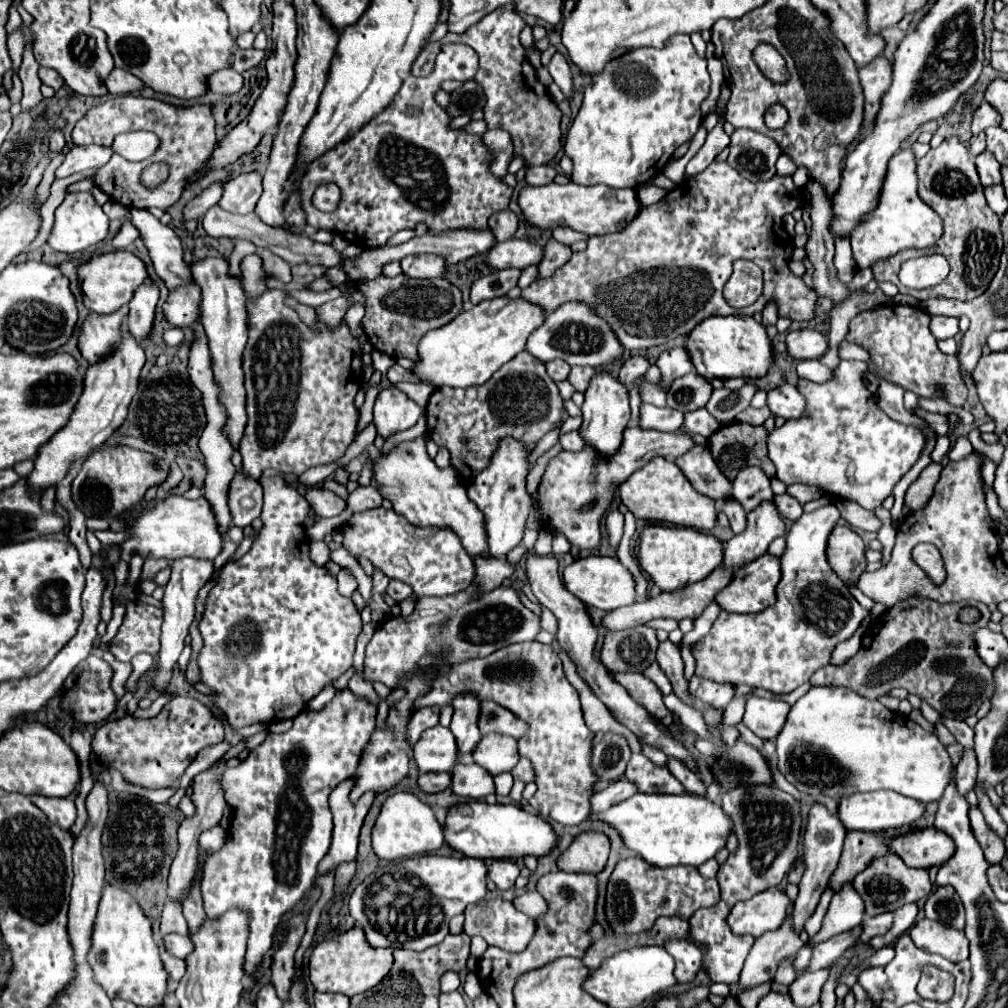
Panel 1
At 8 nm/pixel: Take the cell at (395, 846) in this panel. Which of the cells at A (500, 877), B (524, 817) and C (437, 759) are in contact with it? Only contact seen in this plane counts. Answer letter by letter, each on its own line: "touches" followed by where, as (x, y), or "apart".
A: apart
B: touches (444, 836)
C: apart

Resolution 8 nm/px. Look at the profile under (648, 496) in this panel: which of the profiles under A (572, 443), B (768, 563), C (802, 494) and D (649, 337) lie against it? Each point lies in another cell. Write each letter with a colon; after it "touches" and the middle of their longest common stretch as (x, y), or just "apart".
A: apart
B: apart
C: apart
D: apart

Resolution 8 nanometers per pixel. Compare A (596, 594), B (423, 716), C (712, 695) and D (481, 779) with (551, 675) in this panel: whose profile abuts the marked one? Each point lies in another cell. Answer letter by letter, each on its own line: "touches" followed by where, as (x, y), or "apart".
A: apart
B: touches (426, 706)
C: apart
D: apart

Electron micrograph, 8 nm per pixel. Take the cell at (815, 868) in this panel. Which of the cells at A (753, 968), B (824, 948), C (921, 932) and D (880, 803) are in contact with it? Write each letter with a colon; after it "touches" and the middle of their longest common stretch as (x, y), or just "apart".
A: touches (793, 923)
B: apart
C: apart
D: touches (842, 822)

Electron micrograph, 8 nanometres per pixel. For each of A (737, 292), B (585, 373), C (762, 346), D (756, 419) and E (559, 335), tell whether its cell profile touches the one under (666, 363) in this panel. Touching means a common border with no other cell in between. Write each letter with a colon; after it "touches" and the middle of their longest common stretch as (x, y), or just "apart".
A: apart
B: apart
C: touches (690, 355)
D: apart
E: apart

